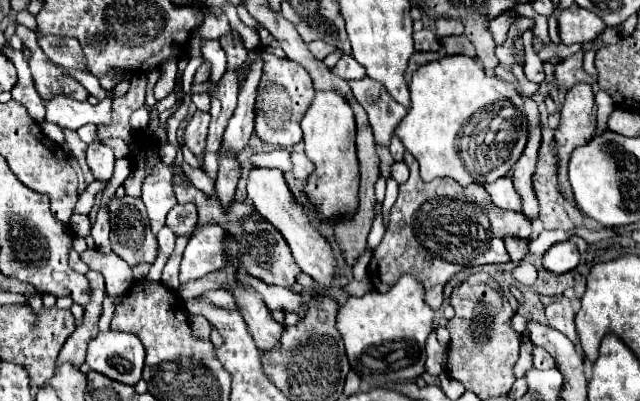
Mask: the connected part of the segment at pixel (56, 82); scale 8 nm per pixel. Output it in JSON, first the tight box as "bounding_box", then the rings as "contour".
{"bounding_box":[16,25,88,101],"contour":[[[18,25],[16,35],[22,39],[24,47],[30,51],[30,69],[32,69],[32,77],[36,83],[36,91],[40,93],[40,97],[50,99],[54,95],[70,95],[76,101],[86,101],[88,91],[70,75],[62,73],[50,59],[46,59],[46,55],[40,51],[38,43],[36,43],[36,33],[32,33],[30,29]]]}

